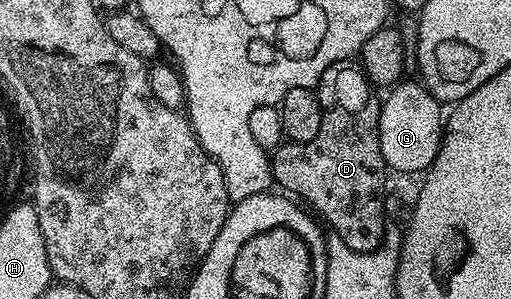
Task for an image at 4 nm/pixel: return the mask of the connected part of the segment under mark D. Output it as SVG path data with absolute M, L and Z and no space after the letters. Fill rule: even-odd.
M346 60L326 67L318 84L322 107L322 127L318 127L318 135L304 145L285 143L270 157L273 182L277 186L280 184L285 194L315 210L326 225L328 220L327 228L340 236L339 244L343 248L359 253L369 253L380 247L386 220L386 166L379 147L382 101L372 92L374 86L359 64Z

